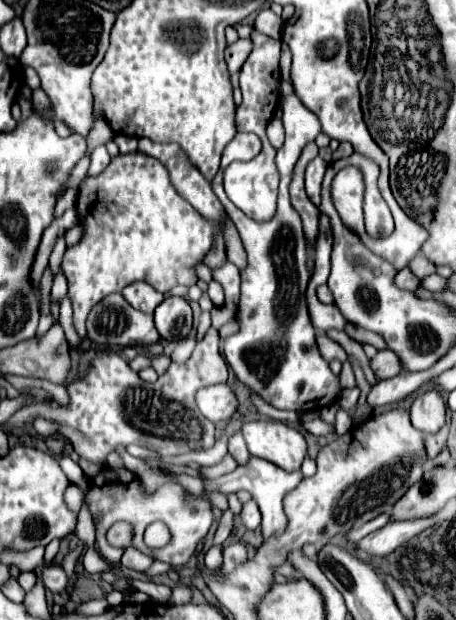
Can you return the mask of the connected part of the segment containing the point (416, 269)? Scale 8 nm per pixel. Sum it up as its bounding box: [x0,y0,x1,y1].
[407,254,435,278]

